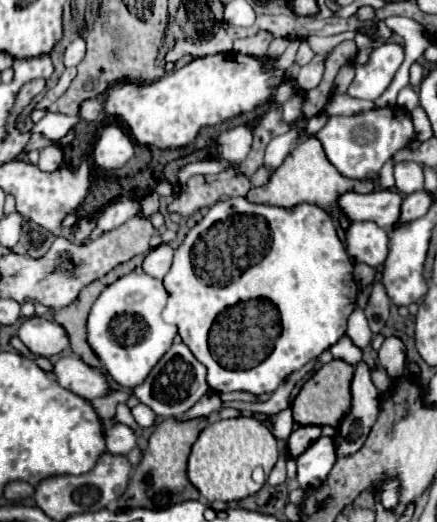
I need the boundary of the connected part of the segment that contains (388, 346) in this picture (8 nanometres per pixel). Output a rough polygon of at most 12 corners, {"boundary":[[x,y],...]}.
{"boundary":[[385,338],[379,364],[391,378],[401,378],[405,346],[399,338]]}

